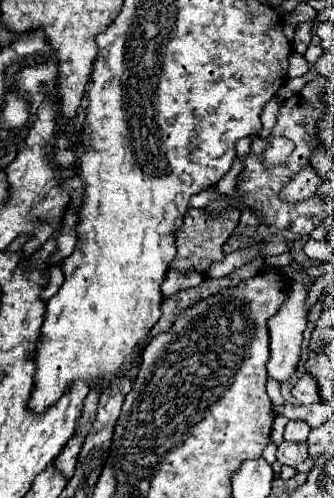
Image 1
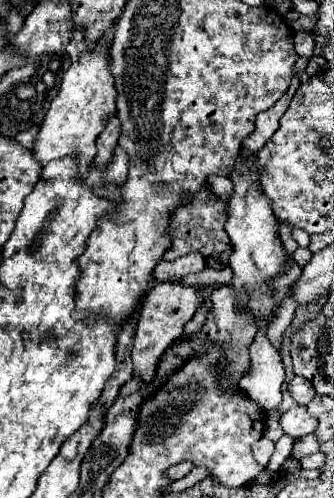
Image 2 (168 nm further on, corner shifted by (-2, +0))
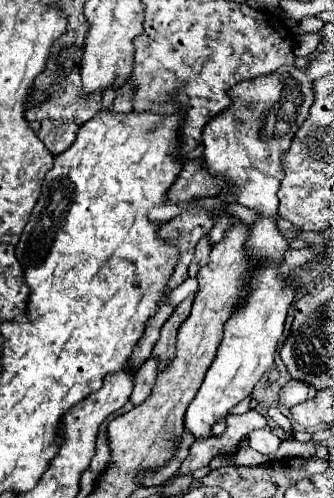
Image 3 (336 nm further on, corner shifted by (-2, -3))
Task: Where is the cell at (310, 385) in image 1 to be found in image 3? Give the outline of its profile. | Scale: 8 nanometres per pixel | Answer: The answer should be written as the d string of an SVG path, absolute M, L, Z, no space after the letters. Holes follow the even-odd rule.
M290 380L282 390L280 390L280 406L282 408L292 408L296 404L302 404L310 398L314 398L316 390L306 384L306 382L298 382L298 380Z

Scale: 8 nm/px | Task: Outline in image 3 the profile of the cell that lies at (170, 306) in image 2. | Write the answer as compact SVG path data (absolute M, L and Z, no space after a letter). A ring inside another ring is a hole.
M152 354L148 360L144 360L144 364L134 374L134 388L130 396L134 404L142 404L148 398L148 394L152 392L156 374L158 374L158 358Z

